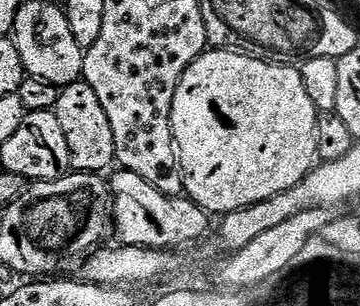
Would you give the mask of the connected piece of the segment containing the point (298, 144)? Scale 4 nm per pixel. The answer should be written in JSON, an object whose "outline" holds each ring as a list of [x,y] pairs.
{"outline":[[[232,48],[206,49],[205,53],[200,54],[187,68],[187,72],[183,72],[175,88],[175,100],[171,108],[173,143],[177,145],[177,157],[181,159],[181,172],[185,175],[185,194],[195,205],[203,208],[206,214],[224,216],[239,208],[259,204],[259,200],[271,200],[271,196],[279,196],[279,192],[287,192],[287,188],[295,188],[295,184],[299,184],[299,180],[306,178],[319,162],[317,156],[318,117],[319,112],[315,104],[311,104],[311,96],[307,96],[307,88],[303,88],[303,76],[296,65],[266,60],[264,57],[238,52]]]}

